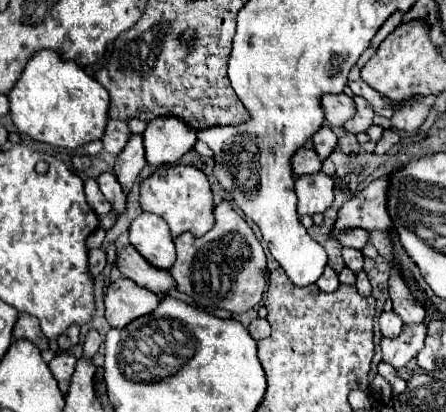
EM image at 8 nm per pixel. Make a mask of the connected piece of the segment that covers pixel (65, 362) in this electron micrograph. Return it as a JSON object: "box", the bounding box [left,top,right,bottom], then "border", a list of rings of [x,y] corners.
{"box":[49,353,77,393],"border":[[[59,353],[59,355],[49,363],[55,379],[59,381],[59,389],[61,389],[63,393],[69,391],[69,379],[71,379],[71,375],[73,375],[73,371],[75,371],[75,363],[77,363],[77,359],[75,359],[71,353]]]}

